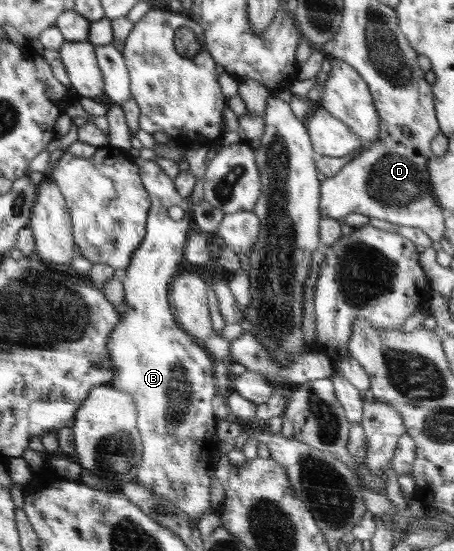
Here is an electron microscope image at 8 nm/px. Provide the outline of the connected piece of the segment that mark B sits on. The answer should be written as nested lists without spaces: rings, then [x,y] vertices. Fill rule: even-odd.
[[[155,160],[142,161],[139,171],[142,184],[149,194],[151,207],[144,238],[134,252],[130,266],[121,274],[126,310],[122,312],[122,320],[116,324],[106,343],[114,369],[110,383],[118,391],[128,393],[136,405],[136,426],[140,433],[142,450],[135,482],[152,491],[153,495],[174,503],[198,524],[203,512],[210,508],[212,459],[216,456],[221,442],[216,434],[217,419],[214,418],[212,407],[212,399],[219,392],[213,371],[214,358],[204,346],[179,327],[168,302],[172,278],[178,274],[178,266],[184,260],[185,244],[192,232],[190,222],[193,220],[194,205],[190,198],[185,199],[178,194],[174,179],[162,170]],[[170,206],[180,206],[184,210],[181,220],[173,220],[168,215]]]

